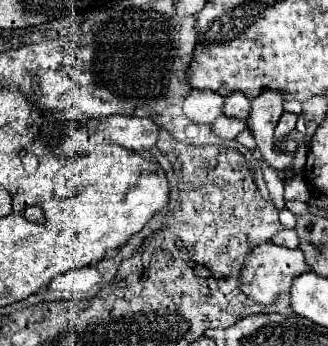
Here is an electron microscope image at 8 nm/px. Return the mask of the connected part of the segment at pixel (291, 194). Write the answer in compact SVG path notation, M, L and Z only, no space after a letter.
M301 175L285 181L285 201L291 199L311 199L311 191Z

